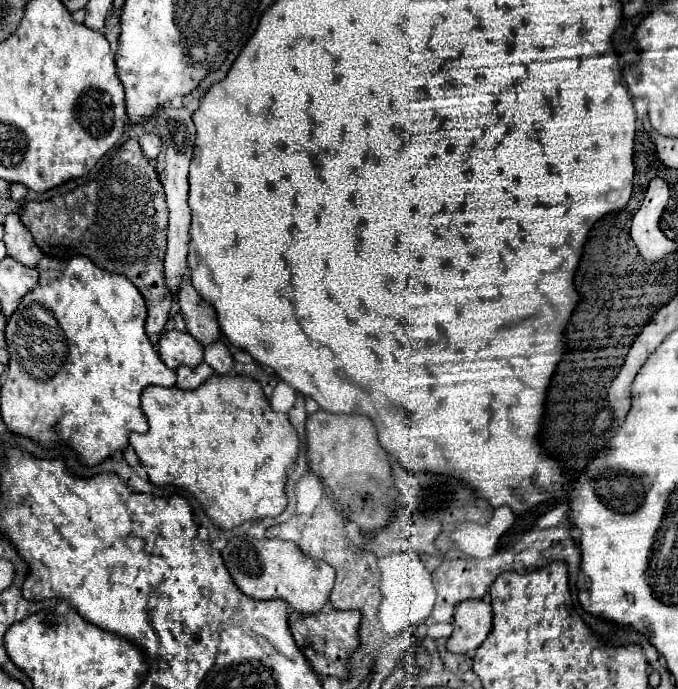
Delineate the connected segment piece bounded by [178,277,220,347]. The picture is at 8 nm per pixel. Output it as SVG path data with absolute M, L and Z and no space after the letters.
M186 277L178 295L180 313L186 321L186 331L202 345L208 347L220 339L218 321L214 309L196 293L192 281Z

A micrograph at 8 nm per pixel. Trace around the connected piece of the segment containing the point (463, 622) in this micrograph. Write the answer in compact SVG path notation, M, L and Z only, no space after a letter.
M480 599L464 601L454 613L454 633L446 643L450 653L472 653L492 631L492 607Z

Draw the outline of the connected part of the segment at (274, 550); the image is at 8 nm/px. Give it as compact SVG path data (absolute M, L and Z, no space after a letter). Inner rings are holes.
M234 537L222 551L222 559L244 595L252 599L282 599L296 613L318 613L328 603L334 587L334 569L324 561L304 557L290 541Z

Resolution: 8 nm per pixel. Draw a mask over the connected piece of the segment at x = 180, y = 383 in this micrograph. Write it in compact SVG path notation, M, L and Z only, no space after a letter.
M200 363L196 367L178 367L176 369L176 387L178 389L196 389L198 385L202 385L208 377L212 375L212 367L208 367L206 363Z

